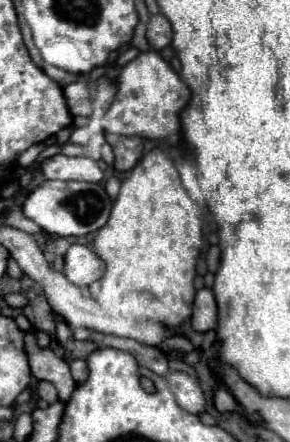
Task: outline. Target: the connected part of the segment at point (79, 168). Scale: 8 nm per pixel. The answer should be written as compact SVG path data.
M62 153L50 157L42 165L42 173L46 179L88 181L88 183L98 183L104 177L104 173L100 171L100 167L94 159L90 159L90 157L66 157Z

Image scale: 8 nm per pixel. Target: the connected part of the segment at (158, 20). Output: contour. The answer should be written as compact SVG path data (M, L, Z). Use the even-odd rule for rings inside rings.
M152 15L146 29L146 39L154 51L160 51L172 41L172 27L164 15Z

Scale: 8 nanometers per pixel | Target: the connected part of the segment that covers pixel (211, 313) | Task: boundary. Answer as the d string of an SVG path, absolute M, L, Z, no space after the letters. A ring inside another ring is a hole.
M200 289L194 299L194 313L192 313L192 329L198 333L212 331L216 327L216 301L212 289Z

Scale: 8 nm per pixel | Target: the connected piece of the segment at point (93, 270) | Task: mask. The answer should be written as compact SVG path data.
M70 245L64 255L64 275L78 287L86 287L104 275L104 261L86 245Z

